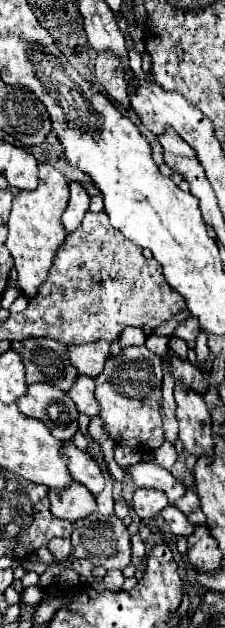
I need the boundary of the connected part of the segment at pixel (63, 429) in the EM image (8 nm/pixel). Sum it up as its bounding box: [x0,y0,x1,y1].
[16,382,78,440]

